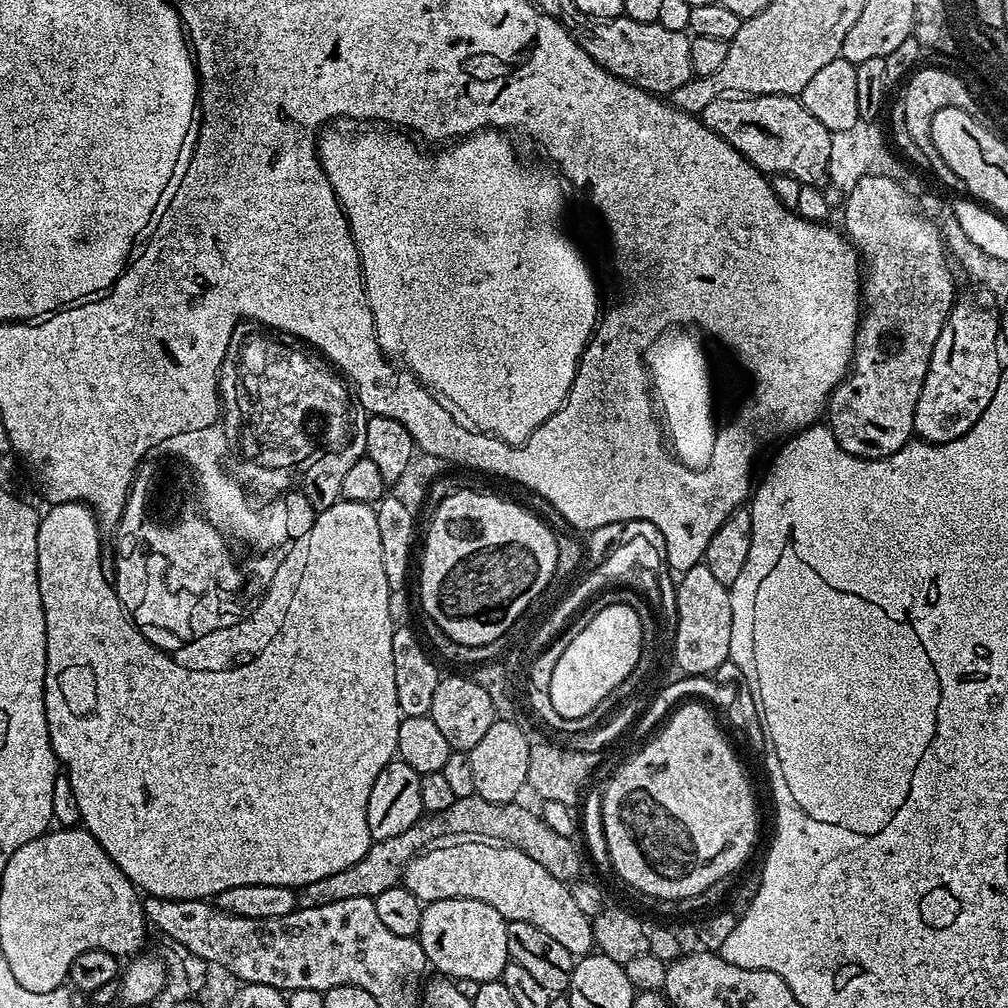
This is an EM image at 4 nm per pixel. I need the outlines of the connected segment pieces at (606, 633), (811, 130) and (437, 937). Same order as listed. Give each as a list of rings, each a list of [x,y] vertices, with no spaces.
[[[626,604],[606,606],[594,618],[585,620],[582,630],[574,631],[574,640],[558,656],[554,674],[550,674],[547,692],[553,708],[566,719],[580,719],[592,710],[619,683],[631,674],[642,654],[643,628],[638,614]]]
[[[725,94],[716,96],[714,102],[710,102],[710,106],[706,106],[702,113],[704,124],[710,130],[714,130],[718,135],[730,142],[730,146],[734,146],[750,163],[755,166],[759,172],[765,174],[775,174],[777,176],[788,175],[799,180],[804,186],[816,186],[821,182],[820,179],[825,179],[828,176],[828,163],[830,162],[830,146],[832,145],[832,133],[829,132],[826,126],[822,126],[822,122],[818,122],[818,118],[814,118],[814,114],[810,114],[810,110],[806,110],[806,106],[795,96],[749,96],[747,94],[732,95]]]
[[[433,900],[424,904],[418,939],[426,954],[429,965],[437,973],[451,976],[456,980],[474,978],[481,982],[503,977],[504,968],[510,962],[506,946],[508,921],[494,906],[486,906],[481,900]]]

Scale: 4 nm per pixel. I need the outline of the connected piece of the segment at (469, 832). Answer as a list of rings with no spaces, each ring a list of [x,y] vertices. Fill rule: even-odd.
[[[467,796],[456,798],[454,806],[449,806],[441,812],[429,812],[421,815],[410,830],[402,830],[402,834],[394,834],[394,838],[373,840],[370,850],[354,862],[354,866],[346,866],[346,870],[338,870],[338,874],[330,874],[330,878],[318,878],[318,882],[310,882],[299,889],[298,904],[302,908],[317,908],[326,906],[330,902],[342,902],[342,898],[375,898],[382,894],[382,890],[390,890],[401,883],[404,867],[425,851],[429,846],[443,841],[445,838],[487,838],[492,842],[503,842],[512,848],[522,850],[534,858],[554,878],[571,882],[581,879],[580,854],[581,849],[576,849],[576,840],[570,836],[557,834],[546,826],[543,815],[523,808],[520,802],[499,804],[486,802],[481,796]]]

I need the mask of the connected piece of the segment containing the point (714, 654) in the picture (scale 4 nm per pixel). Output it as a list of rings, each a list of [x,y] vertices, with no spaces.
[[[703,562],[683,572],[675,583],[680,662],[684,668],[691,669],[693,675],[715,673],[716,668],[730,658],[732,615],[729,585],[718,582]]]

